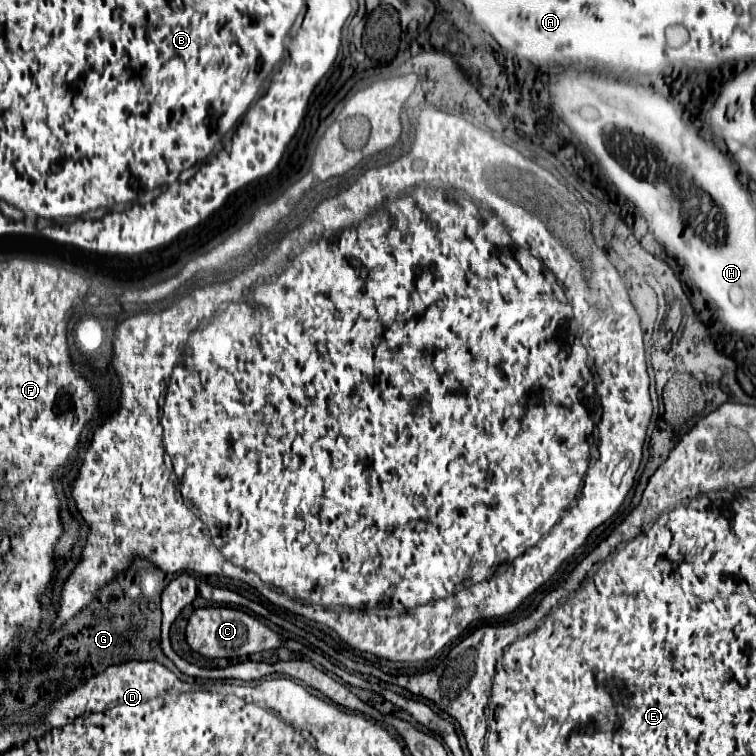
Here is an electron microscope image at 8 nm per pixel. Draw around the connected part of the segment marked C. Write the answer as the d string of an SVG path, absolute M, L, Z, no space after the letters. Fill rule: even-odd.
M200 607L194 609L194 613L188 619L186 625L186 643L192 651L204 655L204 657L240 657L240 655L252 655L266 649L280 647L280 637L270 631L264 623L256 621L244 611L236 611L230 607Z

